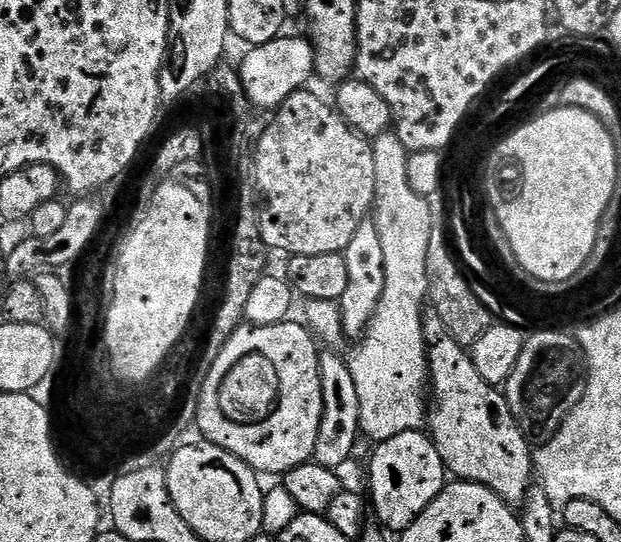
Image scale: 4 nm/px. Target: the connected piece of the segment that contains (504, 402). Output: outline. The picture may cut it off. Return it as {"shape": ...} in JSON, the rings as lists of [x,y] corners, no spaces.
{"shape":[[[432,316],[425,321],[424,336],[428,343],[430,390],[433,395],[436,393],[436,399],[433,397],[430,402],[426,426],[432,443],[438,448],[438,456],[442,456],[445,471],[453,479],[482,484],[509,506],[519,507],[534,486],[534,450],[529,439],[525,438],[514,412],[510,412],[507,397],[497,387],[482,380],[482,376],[478,376],[471,353],[444,331],[439,318]]]}

